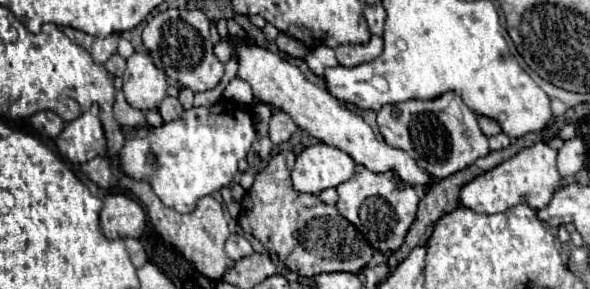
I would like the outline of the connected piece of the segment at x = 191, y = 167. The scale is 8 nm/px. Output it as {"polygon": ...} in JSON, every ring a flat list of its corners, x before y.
{"polygon":[[223,99,211,107,183,109,179,119,159,127,131,127,119,151,119,163,131,179,147,181,163,205,179,213,191,213,199,199,231,185,237,175,237,163,247,157,255,135,251,113]]}

